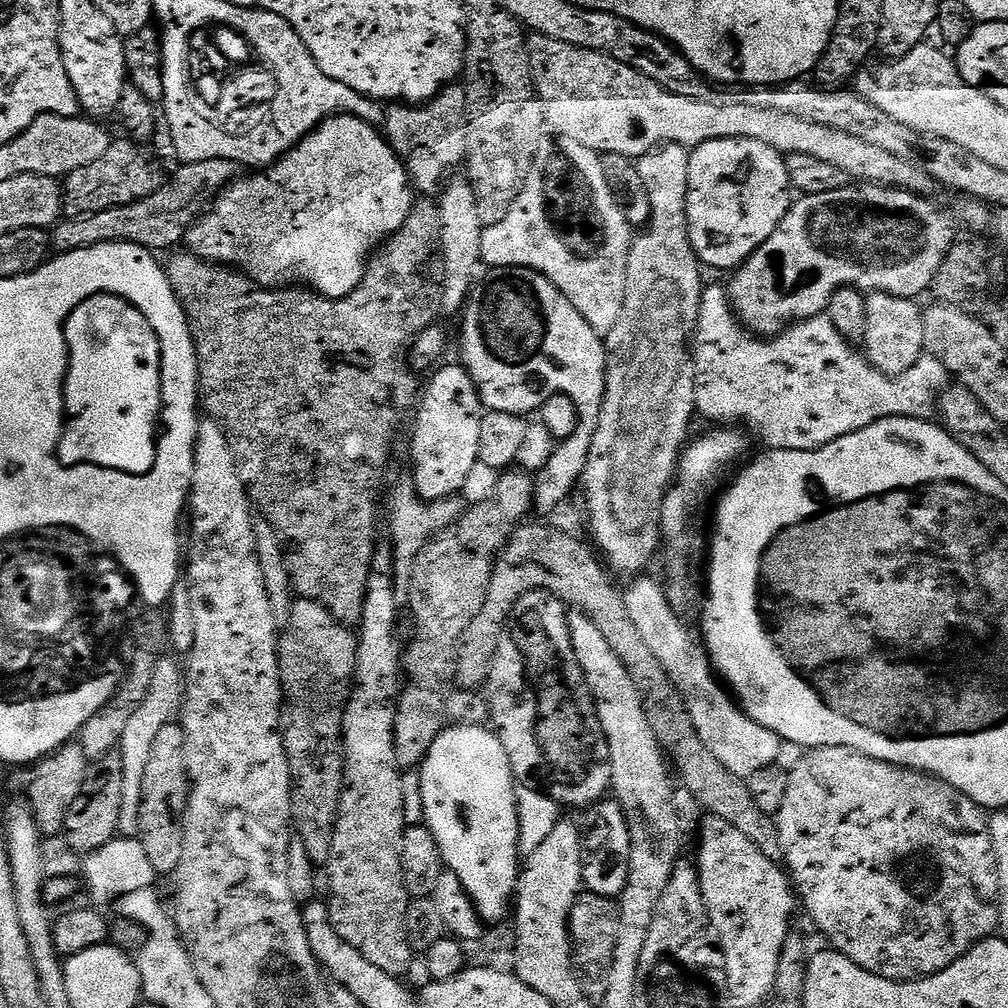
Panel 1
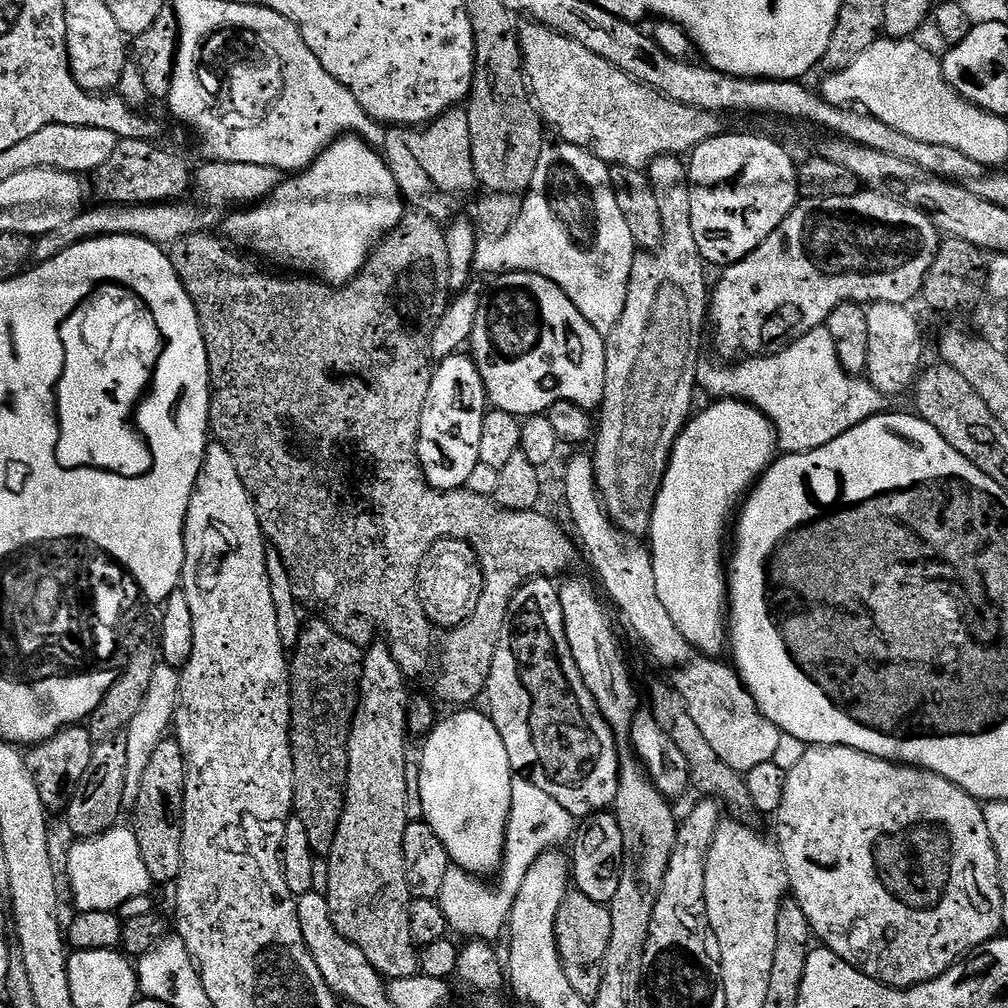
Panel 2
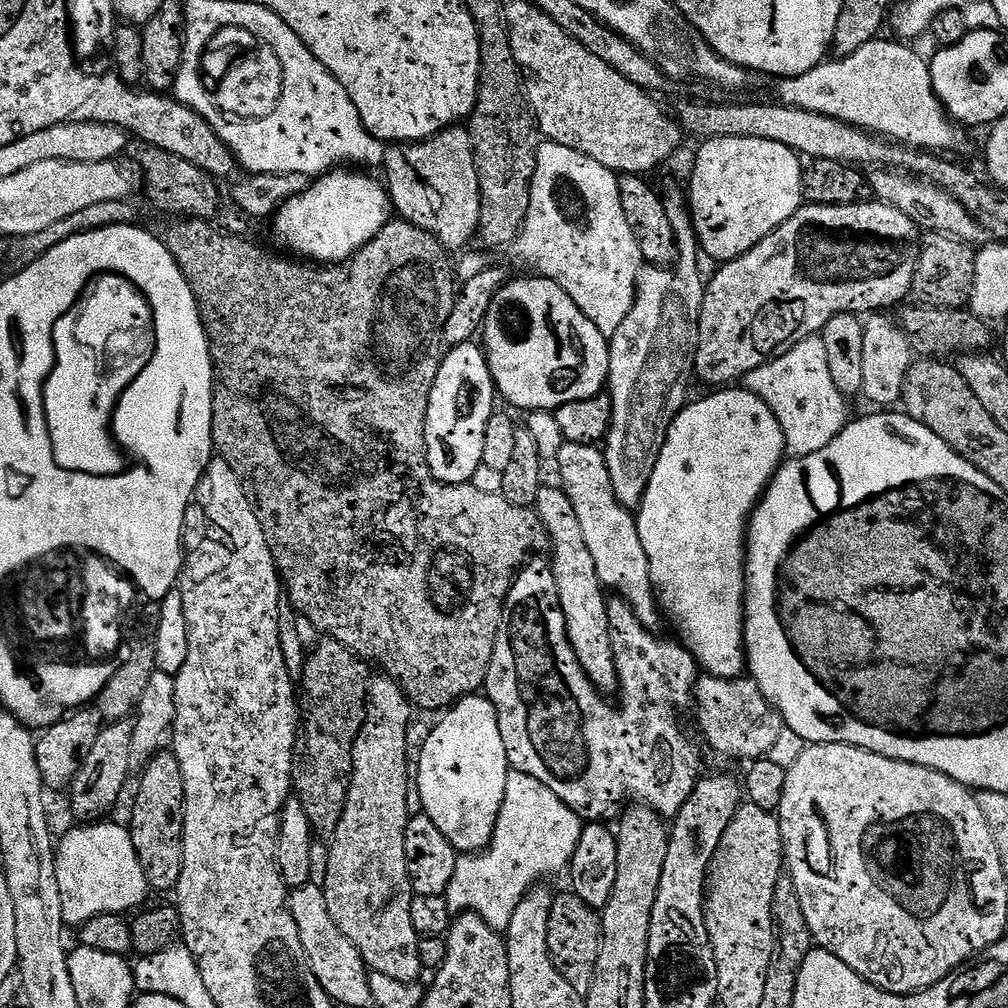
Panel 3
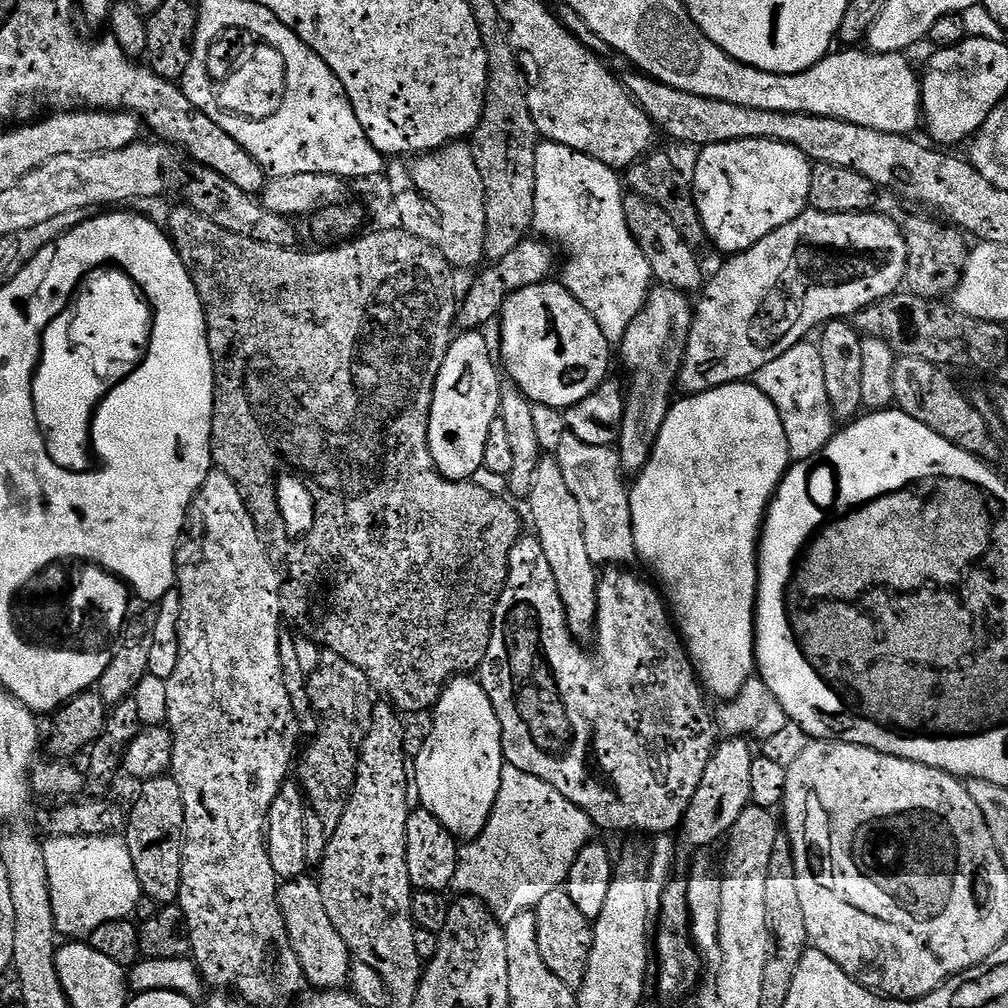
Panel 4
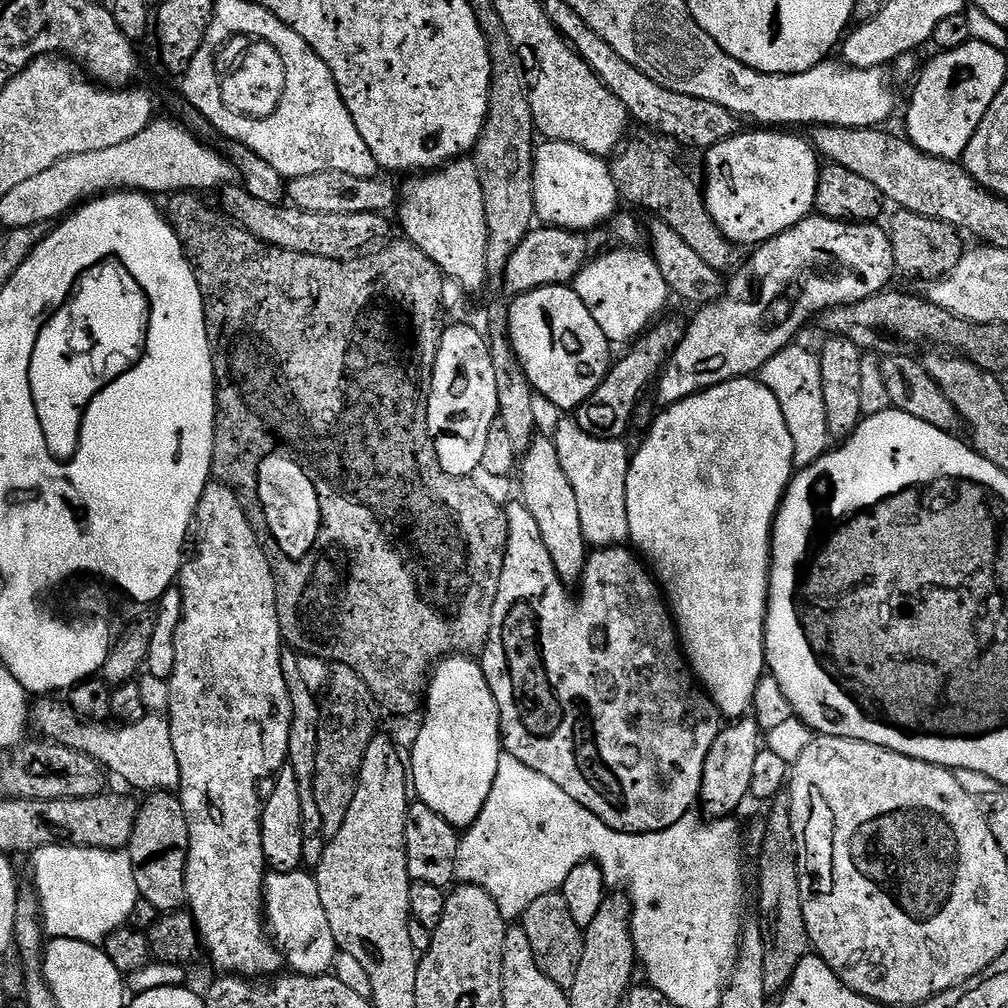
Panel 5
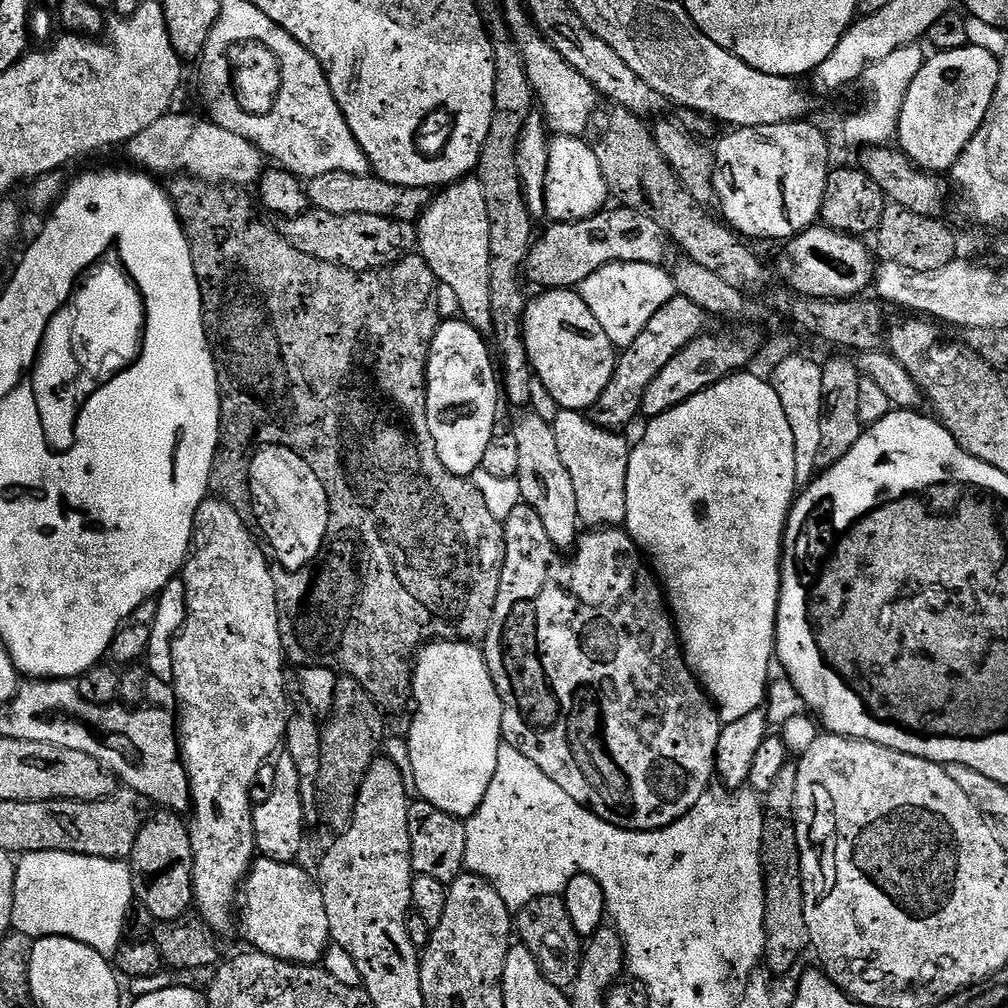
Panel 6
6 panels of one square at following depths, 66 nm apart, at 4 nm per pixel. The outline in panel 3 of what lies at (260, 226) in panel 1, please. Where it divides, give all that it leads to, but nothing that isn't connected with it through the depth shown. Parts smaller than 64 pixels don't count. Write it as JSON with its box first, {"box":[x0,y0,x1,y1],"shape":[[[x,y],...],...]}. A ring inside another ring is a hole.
{"box":[274,170,394,266],"shape":[[[333,170],[309,183],[305,192],[287,200],[274,214],[276,236],[289,248],[287,251],[320,266],[349,260],[357,250],[369,244],[394,216],[388,189],[381,181],[379,184],[364,170],[340,171],[344,170]]]}

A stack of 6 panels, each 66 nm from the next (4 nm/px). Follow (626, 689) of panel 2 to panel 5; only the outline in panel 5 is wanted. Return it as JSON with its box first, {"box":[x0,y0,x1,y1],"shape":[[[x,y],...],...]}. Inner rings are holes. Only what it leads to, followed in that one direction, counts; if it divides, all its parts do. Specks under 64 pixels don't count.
{"box":[518,435,590,586],"shape":[[[537,435],[532,444],[522,454],[518,464],[518,492],[522,495],[522,503],[534,514],[534,522],[538,522],[538,531],[542,534],[542,542],[546,542],[546,550],[550,550],[550,562],[554,562],[554,570],[558,570],[558,578],[565,586],[579,581],[584,574],[590,555],[589,545],[584,543],[582,534],[582,518],[578,518],[578,498],[574,498],[574,486],[570,486],[570,478],[566,478],[566,470],[562,470],[562,461],[558,458],[556,441],[550,436]]]}

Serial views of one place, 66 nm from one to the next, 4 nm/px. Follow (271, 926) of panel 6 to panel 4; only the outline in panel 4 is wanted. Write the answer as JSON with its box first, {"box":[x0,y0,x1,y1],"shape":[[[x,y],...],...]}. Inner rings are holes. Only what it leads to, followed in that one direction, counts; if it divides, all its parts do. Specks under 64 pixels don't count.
{"box":[278,878,354,990],"shape":[[[301,878],[281,883],[278,888],[280,909],[286,922],[290,946],[302,962],[309,985],[316,990],[340,990],[348,984],[348,975],[354,963],[342,934],[334,930],[334,922],[322,906],[322,890],[315,879]]]}

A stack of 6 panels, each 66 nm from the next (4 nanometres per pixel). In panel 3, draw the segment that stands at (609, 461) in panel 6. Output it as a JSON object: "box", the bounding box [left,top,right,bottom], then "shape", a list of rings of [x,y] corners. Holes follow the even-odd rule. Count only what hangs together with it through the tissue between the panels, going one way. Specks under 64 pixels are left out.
{"box":[555,443,662,630],"shape":[[[564,443],[555,463],[560,467],[559,483],[574,505],[574,514],[582,526],[586,546],[594,558],[598,578],[605,589],[612,588],[617,597],[632,608],[642,626],[656,630],[662,621],[662,608],[652,587],[650,562],[646,550],[642,550],[642,538],[638,538],[635,515],[618,502],[614,485],[610,482],[610,470],[606,468],[603,451],[595,444]]]}

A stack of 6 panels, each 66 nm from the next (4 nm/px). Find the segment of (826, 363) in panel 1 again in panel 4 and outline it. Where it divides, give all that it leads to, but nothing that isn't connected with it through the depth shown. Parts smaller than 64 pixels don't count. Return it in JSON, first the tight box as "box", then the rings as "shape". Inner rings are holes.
{"box":[754,342,834,461],"shape":[[[801,342],[786,350],[780,360],[770,362],[770,366],[762,366],[762,370],[756,372],[754,383],[766,398],[770,398],[770,402],[774,402],[786,430],[788,454],[793,461],[817,456],[832,441],[834,417],[826,394],[822,354],[815,343]]]}

